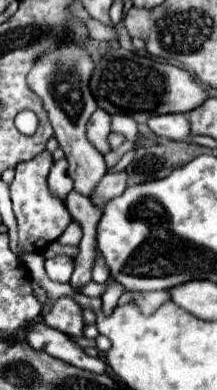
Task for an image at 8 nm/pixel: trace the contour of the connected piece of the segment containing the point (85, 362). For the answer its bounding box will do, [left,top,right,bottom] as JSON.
[25,322,107,374]

